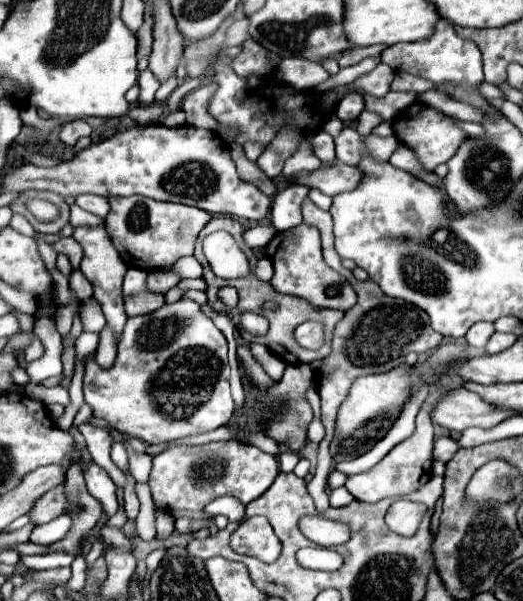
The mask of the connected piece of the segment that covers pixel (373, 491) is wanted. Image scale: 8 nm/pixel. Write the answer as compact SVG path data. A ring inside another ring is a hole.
M439 388L433 390L419 414L417 414L417 428L413 432L413 436L409 436L407 440L403 440L401 444L397 444L377 466L373 466L369 472L363 474L355 474L349 476L345 482L345 488L361 502L379 502L383 498L389 496L403 496L403 494L411 494L415 490L419 490L419 486L423 486L429 478L431 478L431 464L433 464L433 420L431 420L431 410L435 408L435 402L439 402L439 398L443 398L443 394L449 394L453 388Z

